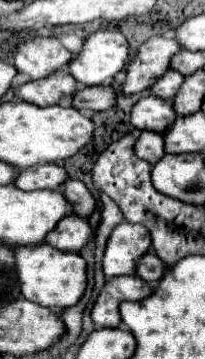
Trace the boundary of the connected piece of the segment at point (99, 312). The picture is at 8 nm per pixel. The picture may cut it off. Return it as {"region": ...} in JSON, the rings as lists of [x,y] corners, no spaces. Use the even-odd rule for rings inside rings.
{"region":[[[119,275],[107,279],[91,309],[91,319],[95,327],[117,327],[121,323],[119,303],[141,301],[149,295],[151,295],[151,287],[135,275]]]}

